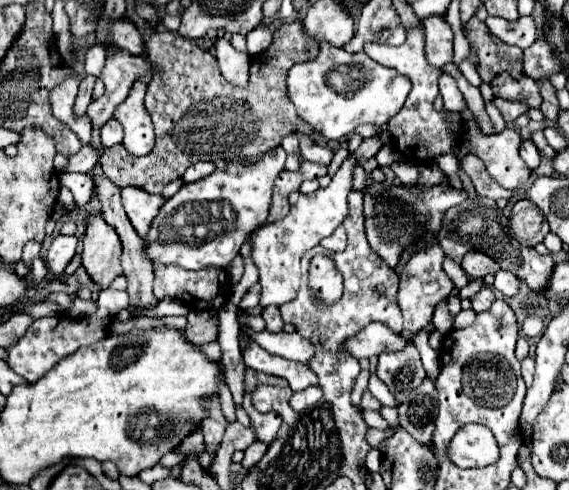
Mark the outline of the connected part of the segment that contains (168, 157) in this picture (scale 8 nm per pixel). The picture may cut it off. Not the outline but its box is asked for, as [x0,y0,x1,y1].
[98,20,318,194]

